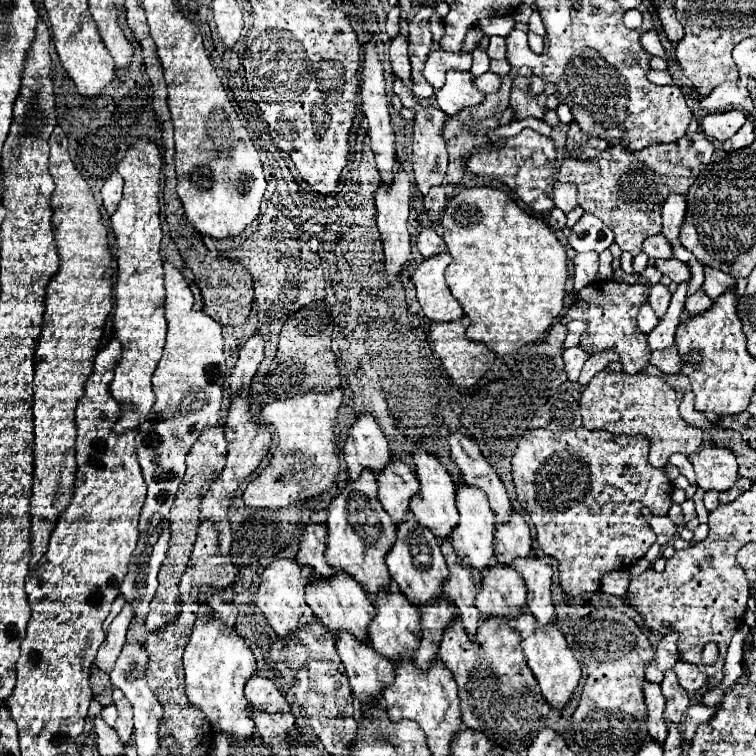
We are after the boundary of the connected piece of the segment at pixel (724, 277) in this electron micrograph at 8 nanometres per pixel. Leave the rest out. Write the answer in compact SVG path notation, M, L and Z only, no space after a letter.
M704 268L706 272L706 280L704 280L704 292L716 302L718 296L722 296L730 286L736 284L736 280L730 274L724 274L720 270L712 270L712 268Z

